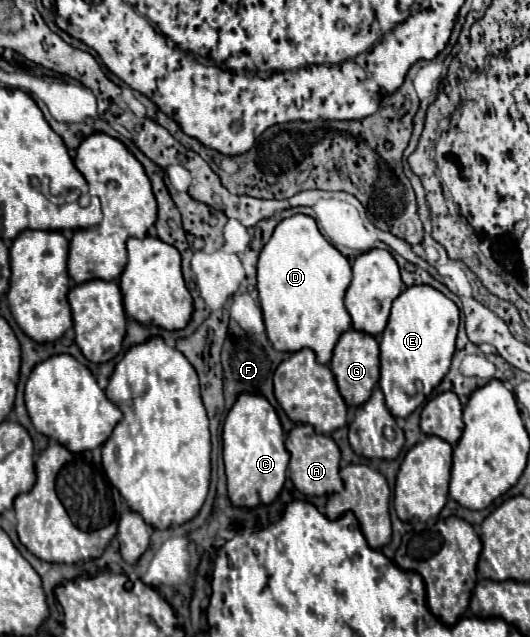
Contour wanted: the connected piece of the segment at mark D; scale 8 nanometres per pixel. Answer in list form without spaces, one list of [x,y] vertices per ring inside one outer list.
[[[292,215],[282,219],[258,257],[258,293],[270,343],[278,351],[286,353],[294,353],[308,347],[316,353],[320,363],[330,363],[334,343],[344,331],[352,327],[350,313],[344,307],[344,293],[350,285],[350,279],[352,279],[350,261],[332,243],[324,239],[312,217]]]

